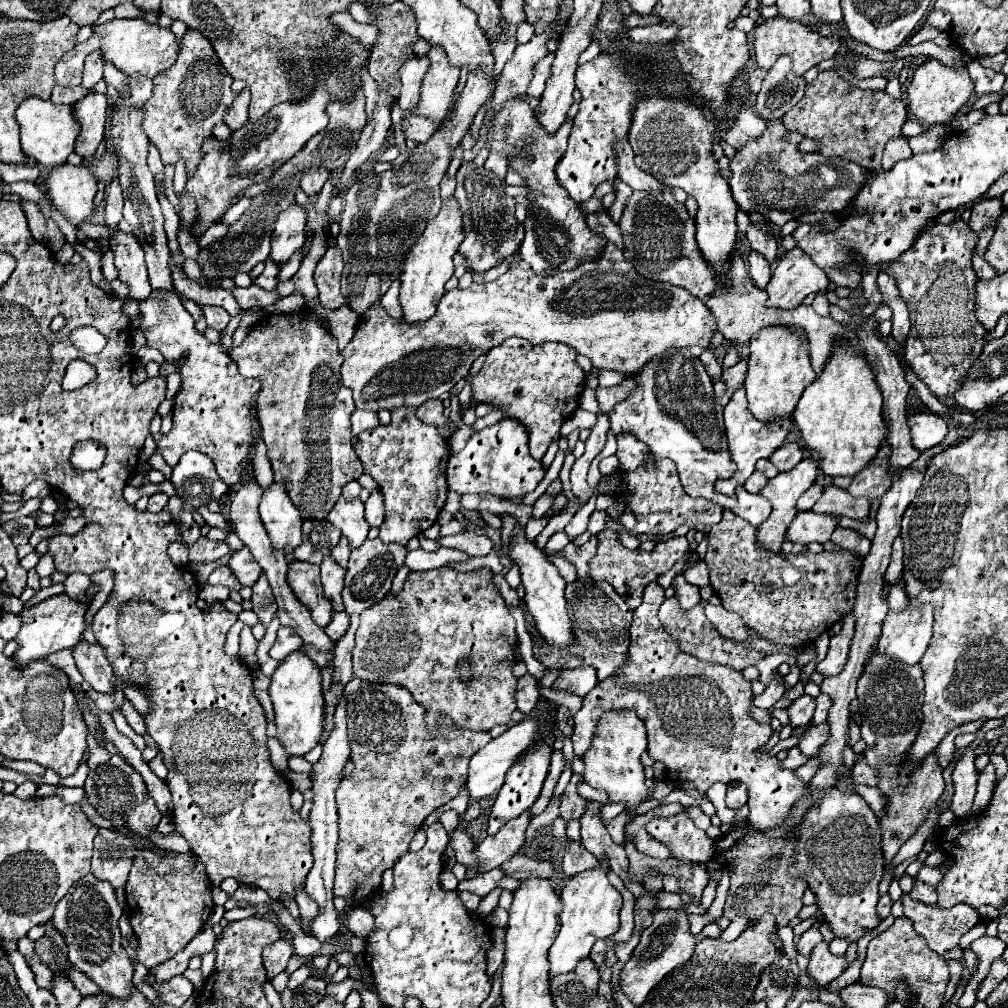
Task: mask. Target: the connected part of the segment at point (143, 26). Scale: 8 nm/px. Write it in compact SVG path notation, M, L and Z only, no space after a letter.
M125 18L125 20L109 20L101 26L93 26L95 32L103 34L101 52L103 58L115 64L125 74L143 74L153 78L157 72L167 70L181 50L181 38L177 38L169 28L161 28L159 24L149 24L143 18Z

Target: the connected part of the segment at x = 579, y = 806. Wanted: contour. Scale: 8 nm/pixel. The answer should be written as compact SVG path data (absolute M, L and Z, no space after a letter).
M573 774L569 786L565 788L565 798L563 798L563 802L561 802L561 818L563 818L565 822L575 819L579 820L581 814L583 814L583 810L585 810L585 806L587 806L585 798L581 798L579 792L577 792L577 782L579 782L581 778L583 778L583 776Z

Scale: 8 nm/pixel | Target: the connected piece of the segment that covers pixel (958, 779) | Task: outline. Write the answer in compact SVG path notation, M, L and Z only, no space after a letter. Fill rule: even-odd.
M1004 718L990 719L976 732L976 739L967 746L965 754L955 762L953 770L953 802L951 810L957 818L971 816L971 806L975 798L975 786L977 786L977 770L975 770L975 748L984 739L985 734L994 728L1000 727Z

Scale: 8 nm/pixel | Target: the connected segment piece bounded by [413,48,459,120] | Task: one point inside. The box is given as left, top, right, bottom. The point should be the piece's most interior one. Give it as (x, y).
(439, 83)

